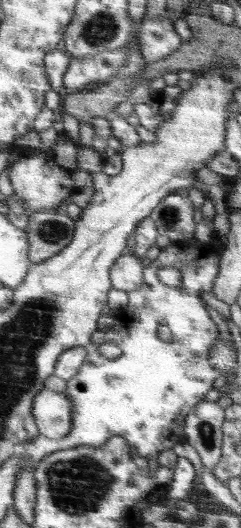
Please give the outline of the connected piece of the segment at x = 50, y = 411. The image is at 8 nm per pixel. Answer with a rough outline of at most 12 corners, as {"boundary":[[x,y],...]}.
{"boundary":[[43,389],[34,414],[54,440],[71,435],[75,401],[68,390]]}

